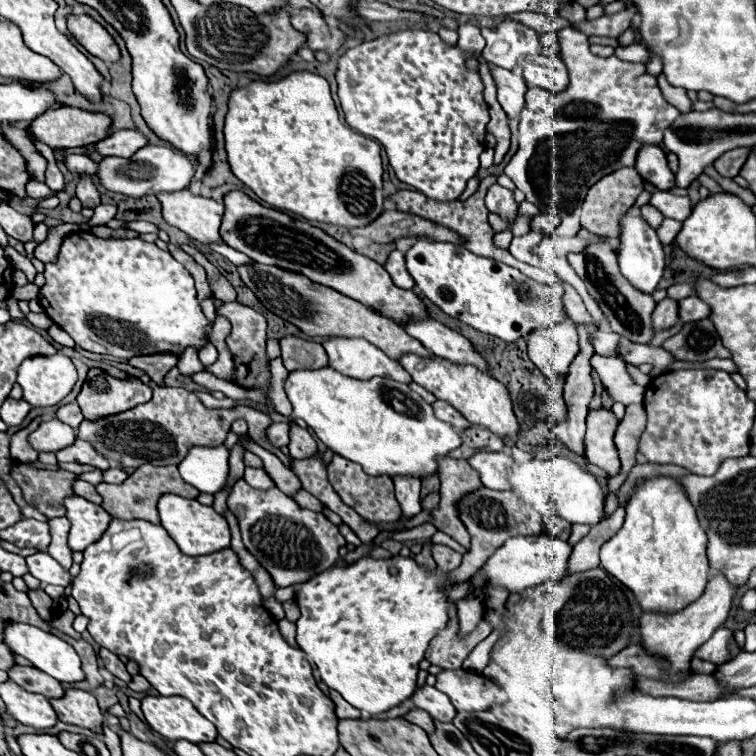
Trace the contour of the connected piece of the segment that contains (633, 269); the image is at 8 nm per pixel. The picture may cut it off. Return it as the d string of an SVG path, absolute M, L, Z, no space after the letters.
M625 212L619 218L619 268L621 274L641 292L651 294L655 290L655 286L659 284L661 276L663 276L663 268L665 268L665 254L663 254L663 244L657 238L657 232L635 212Z

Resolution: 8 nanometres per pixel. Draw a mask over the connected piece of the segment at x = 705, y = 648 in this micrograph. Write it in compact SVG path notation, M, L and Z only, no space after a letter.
M721 626L719 630L715 630L715 638L709 638L703 646L697 648L695 656L701 658L701 660L707 660L707 662L713 662L713 664L723 664L729 660L729 650L727 650L727 642L729 638L733 636L731 630Z

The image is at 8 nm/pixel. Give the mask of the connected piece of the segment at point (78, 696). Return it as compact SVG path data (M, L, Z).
M69 688L61 698L51 700L51 706L57 712L61 722L79 724L79 726L101 732L103 712L99 710L93 694L79 688Z

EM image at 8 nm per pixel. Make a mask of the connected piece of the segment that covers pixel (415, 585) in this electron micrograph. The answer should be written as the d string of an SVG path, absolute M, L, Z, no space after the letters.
M363 556L351 564L339 558L327 572L319 572L319 576L295 586L295 602L301 612L297 620L297 644L307 654L307 660L315 662L321 680L329 688L337 690L349 704L359 708L363 718L377 716L399 706L417 690L419 662L425 658L429 642L449 622L449 596L445 590L453 584L449 572L437 566L421 566L411 556Z

